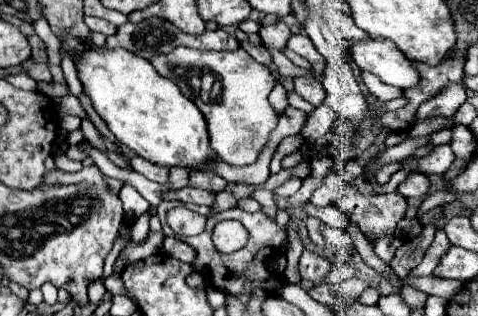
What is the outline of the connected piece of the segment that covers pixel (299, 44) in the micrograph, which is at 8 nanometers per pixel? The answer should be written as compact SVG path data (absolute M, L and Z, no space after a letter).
M291 35L289 37L289 43L287 47L295 53L299 53L301 57L309 59L311 63L315 63L315 73L321 75L323 73L323 67L325 67L325 59L322 55L319 55L311 43L311 39L307 35Z

